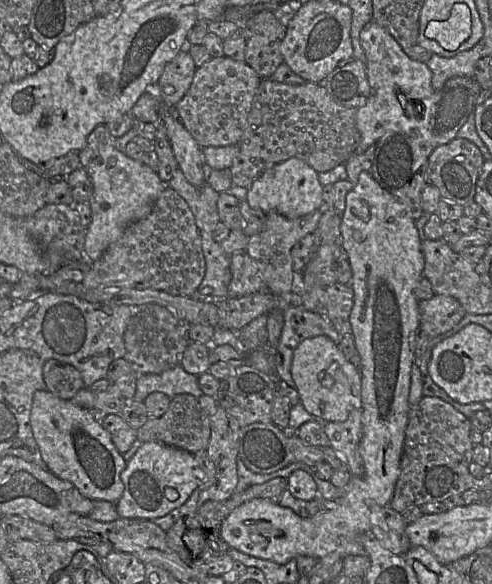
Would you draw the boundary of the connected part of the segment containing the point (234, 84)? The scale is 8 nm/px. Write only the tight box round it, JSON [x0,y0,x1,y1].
[175,56,260,148]

